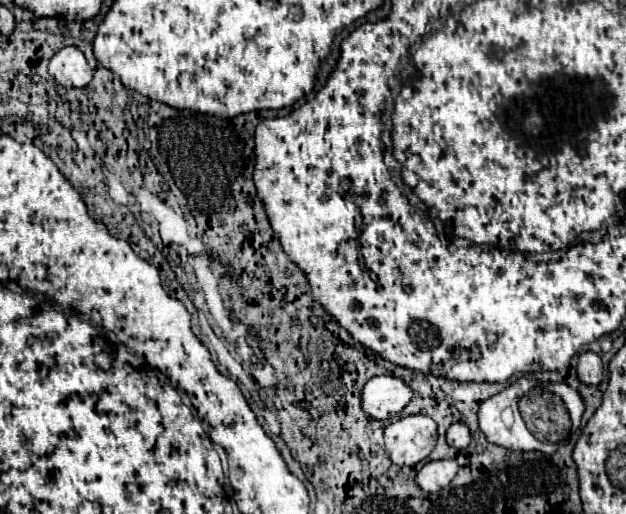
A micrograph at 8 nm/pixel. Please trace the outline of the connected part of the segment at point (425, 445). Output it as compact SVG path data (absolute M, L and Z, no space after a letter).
M409 415L385 427L385 451L399 467L427 459L435 443L437 423L427 415Z

